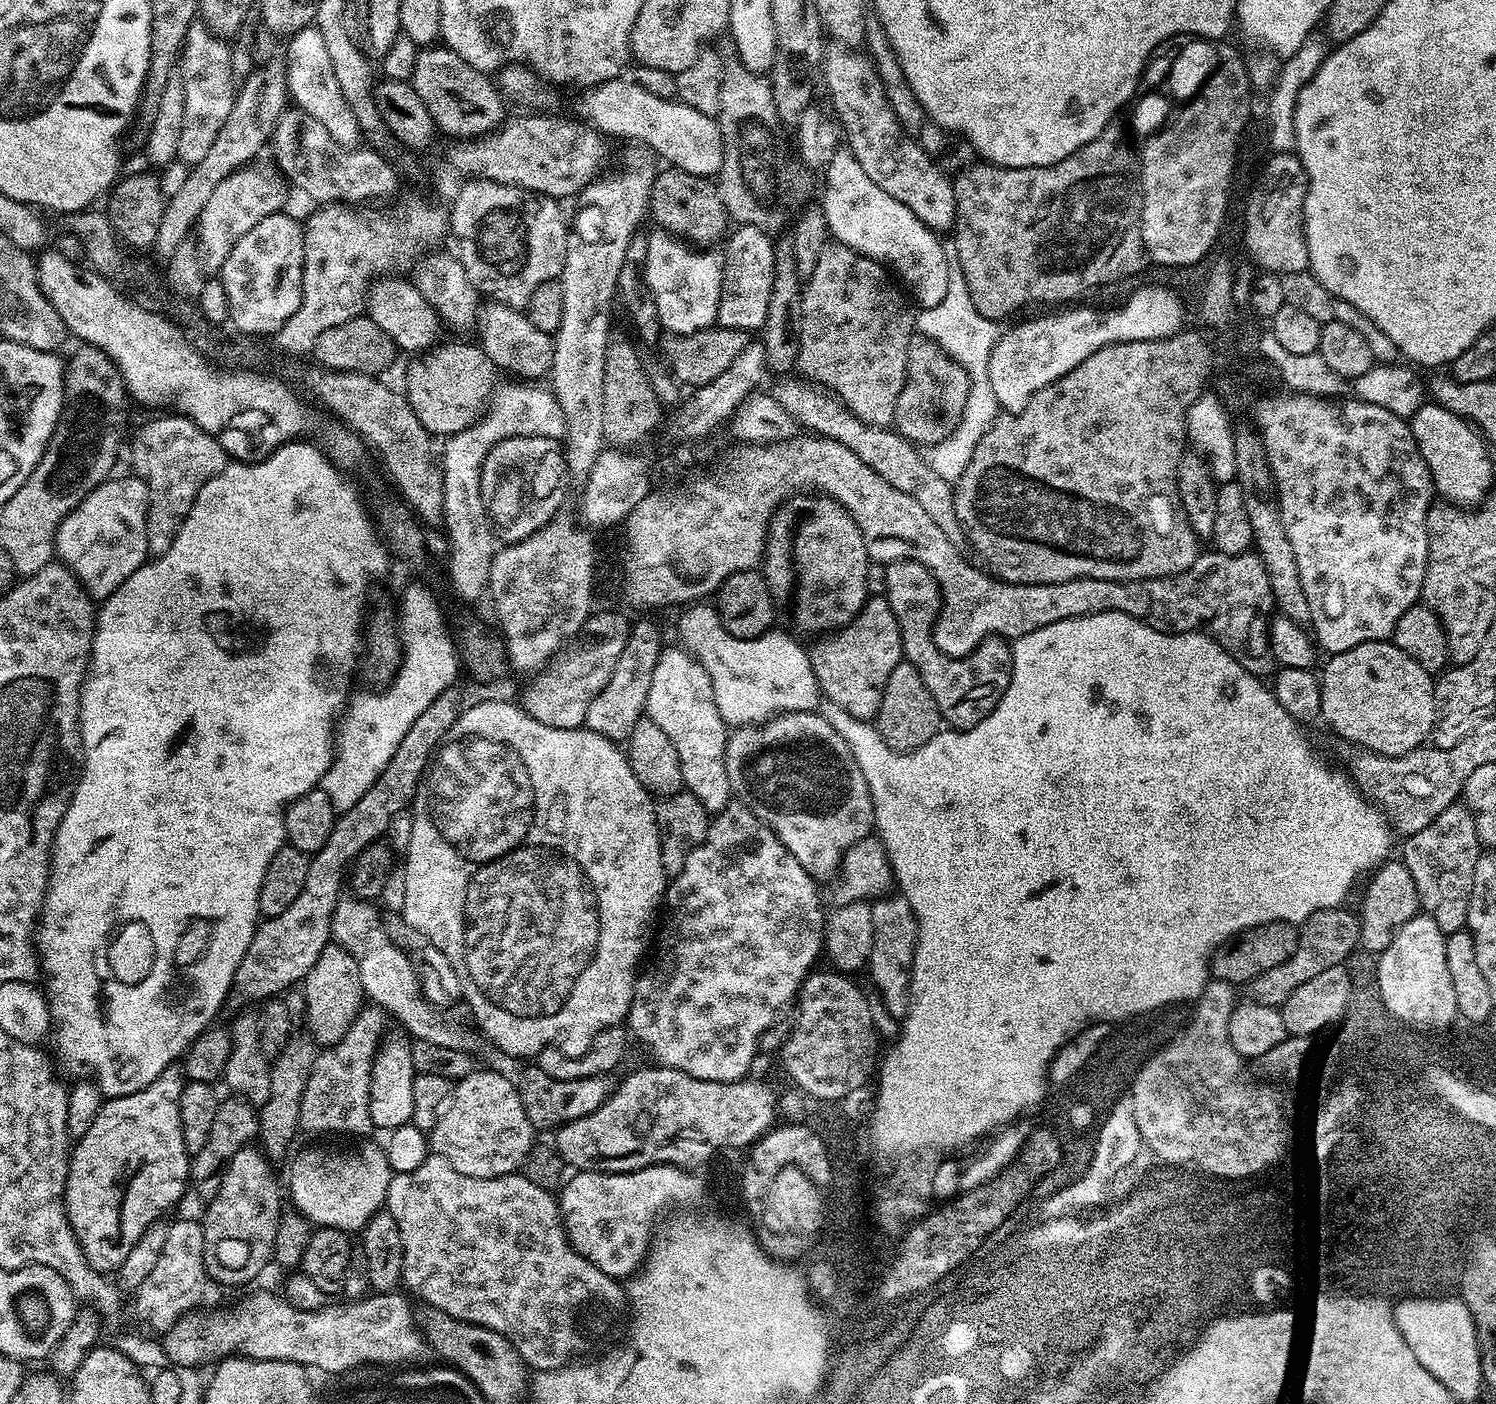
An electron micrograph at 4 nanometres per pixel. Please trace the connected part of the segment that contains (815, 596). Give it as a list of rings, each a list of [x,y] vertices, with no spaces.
[[[800,494],[789,499],[779,509],[780,520],[792,520],[792,516],[808,516],[808,524],[800,528],[800,540],[796,540],[796,568],[800,568],[800,604],[796,604],[796,616],[804,624],[804,634],[812,638],[845,628],[864,608],[870,595],[867,576],[870,567],[868,551],[862,530],[854,518],[839,504],[823,494]]]

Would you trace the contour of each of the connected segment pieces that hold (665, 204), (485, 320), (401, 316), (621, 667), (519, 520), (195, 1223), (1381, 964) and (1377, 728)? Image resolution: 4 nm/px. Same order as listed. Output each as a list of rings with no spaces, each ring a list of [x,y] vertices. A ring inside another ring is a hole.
[[[671,166],[661,169],[652,183],[648,214],[662,227],[659,229],[700,246],[716,243],[728,223],[717,185],[707,177],[690,175]]]
[[[495,302],[485,303],[479,309],[479,328],[480,348],[501,373],[509,372],[512,375],[509,377],[519,378],[524,382],[536,382],[539,381],[539,376],[547,377],[551,373],[553,337],[538,330],[538,326],[534,326],[534,322],[530,322],[521,309]]]
[[[385,274],[373,283],[368,289],[366,297],[366,315],[391,338],[401,353],[423,354],[437,343],[442,323],[416,289],[413,281],[408,278],[399,278],[394,274]]]
[[[648,622],[636,623],[631,627],[626,646],[614,664],[614,672],[603,690],[590,702],[584,719],[585,727],[602,734],[608,740],[627,741],[634,726],[642,718],[647,707],[650,679],[660,656],[662,641],[654,625]]]
[[[510,437],[497,442],[486,454],[481,468],[481,500],[495,535],[504,544],[513,544],[546,526],[558,511],[558,505],[548,499],[555,494],[563,476],[566,476],[564,453],[556,440],[548,437]]]
[[[199,1219],[180,1220],[168,1228],[168,1237],[148,1272],[148,1277],[136,1292],[136,1312],[156,1331],[163,1334],[173,1328],[183,1316],[189,1315],[204,1296],[204,1287],[210,1284],[204,1269],[204,1226]]]
[[[1417,914],[1410,918],[1398,930],[1394,942],[1386,946],[1386,950],[1379,953],[1377,986],[1381,990],[1385,1009],[1396,1016],[1401,1016],[1403,1023],[1408,1026],[1422,1028],[1448,1028],[1456,1020],[1456,1011],[1460,1004],[1456,1001],[1457,981],[1450,976],[1450,966],[1446,966],[1446,934],[1434,922],[1434,918],[1427,914]]]
[[[1371,640],[1345,652],[1333,652],[1327,659],[1328,665],[1324,672],[1319,673],[1322,690],[1320,714],[1323,723],[1328,723],[1344,742],[1368,748],[1383,756],[1401,756],[1421,747],[1433,735],[1437,711],[1433,673],[1410,658],[1410,654],[1406,654],[1397,644],[1388,640]]]

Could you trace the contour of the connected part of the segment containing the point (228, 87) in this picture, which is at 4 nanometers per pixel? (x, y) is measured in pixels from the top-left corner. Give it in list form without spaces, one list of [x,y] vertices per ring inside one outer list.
[[[203,22],[191,24],[183,48],[178,53],[178,79],[186,94],[186,106],[182,110],[182,131],[178,137],[176,159],[193,166],[202,162],[202,158],[209,153],[218,130],[225,125],[235,102],[237,87],[232,86],[234,77],[229,41],[209,32],[207,24]]]

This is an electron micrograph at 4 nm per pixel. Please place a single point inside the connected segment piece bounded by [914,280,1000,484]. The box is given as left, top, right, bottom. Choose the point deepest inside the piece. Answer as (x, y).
(954, 324)

